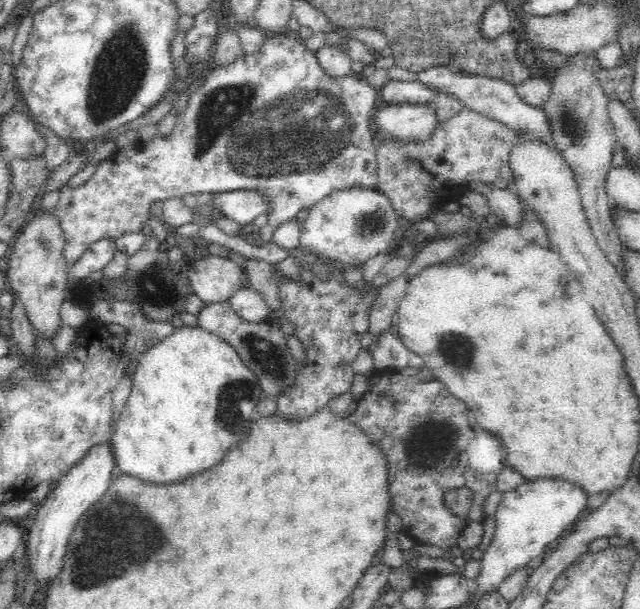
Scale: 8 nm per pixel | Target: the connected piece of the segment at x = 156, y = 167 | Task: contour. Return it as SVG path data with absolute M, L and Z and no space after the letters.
M268 35L261 47L261 52L255 55L247 55L245 57L239 57L237 61L229 65L223 65L217 67L214 65L211 70L208 71L205 80L203 80L203 87L194 94L190 95L188 104L185 111L176 119L176 124L170 135L163 135L162 137L155 137L151 143L143 145L141 151L137 151L137 145L131 145L127 147L125 151L121 151L111 157L99 163L97 171L91 176L91 178L83 185L77 188L71 188L65 184L60 184L61 193L59 200L54 206L54 214L60 221L60 227L64 233L64 245L63 255L64 259L70 266L75 263L83 255L83 252L95 241L102 240L103 238L111 238L117 241L120 235L129 232L141 232L146 225L147 218L149 217L149 205L153 201L160 201L161 199L167 199L168 197L183 197L187 194L203 194L205 192L221 193L227 190L237 191L238 189L255 189L263 193L269 201L268 206L268 222L267 225L259 228L259 235L255 239L256 244L264 246L271 242L273 232L288 219L296 217L297 213L302 209L310 208L314 206L318 201L321 201L324 197L327 197L333 191L339 191L342 189L377 189L377 171L375 161L375 147L373 147L373 135L371 135L371 129L369 129L369 117L373 114L371 109L373 105L379 105L377 103L377 90L371 85L367 84L363 79L355 79L351 75L341 78L331 78L326 71L319 66L318 59L315 53L308 50L300 39L297 37L285 35Z

